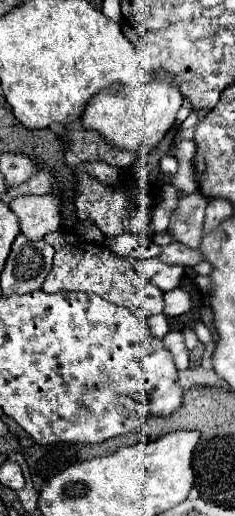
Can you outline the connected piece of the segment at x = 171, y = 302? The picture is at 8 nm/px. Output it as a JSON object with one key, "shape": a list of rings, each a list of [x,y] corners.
{"shape":[[[171,290],[165,292],[165,316],[181,316],[191,308],[189,294],[185,290]]]}

